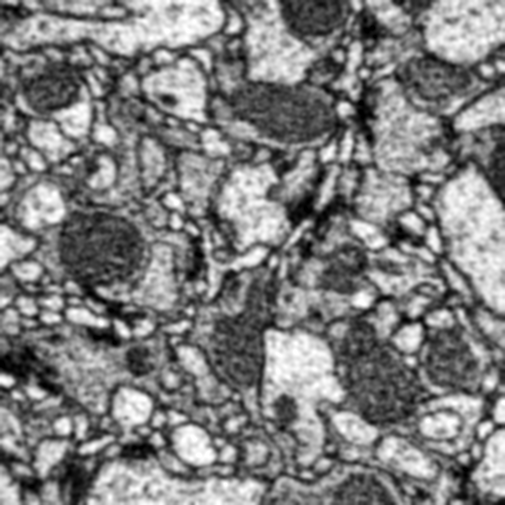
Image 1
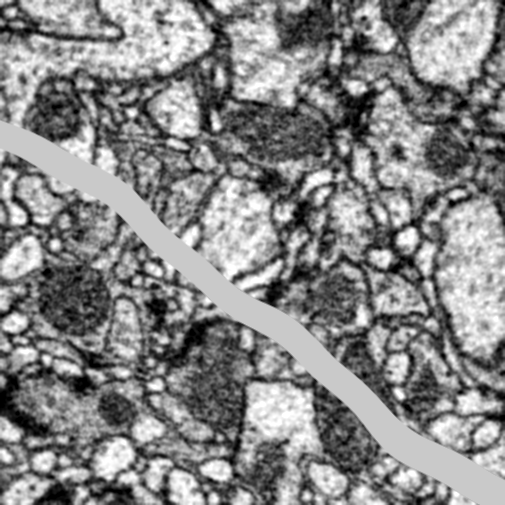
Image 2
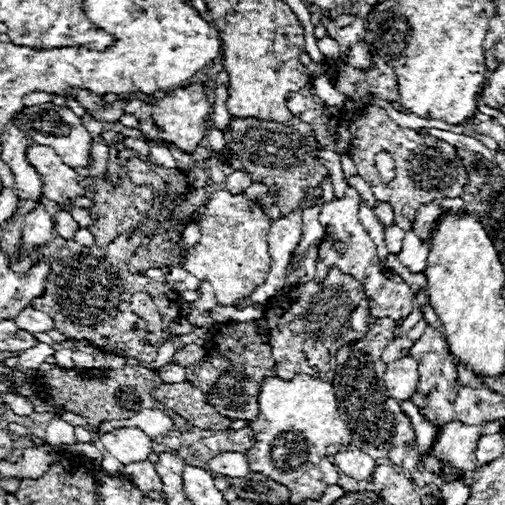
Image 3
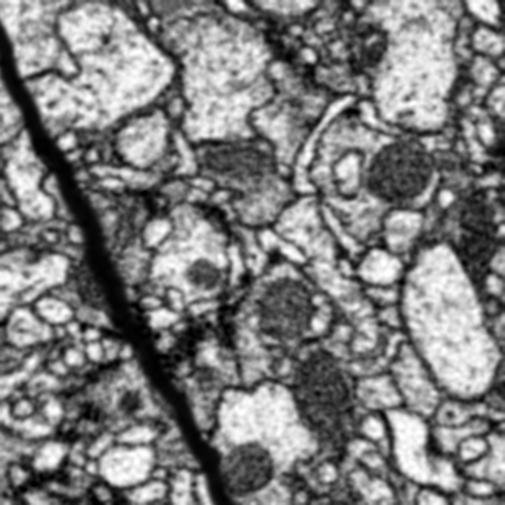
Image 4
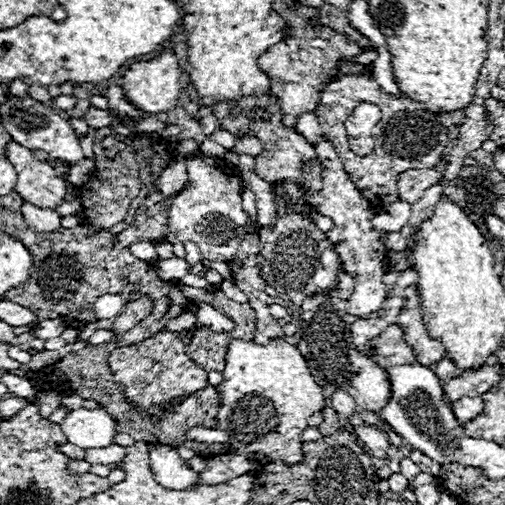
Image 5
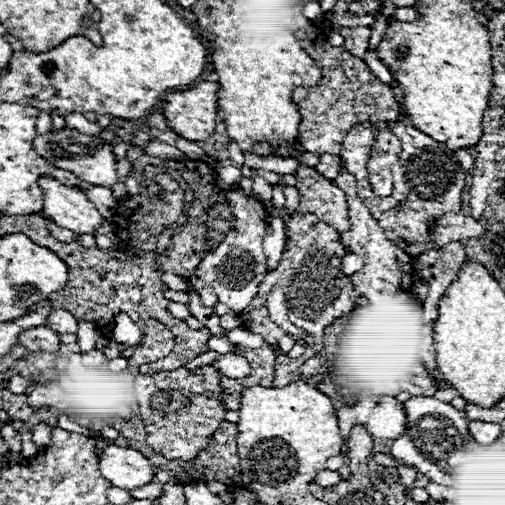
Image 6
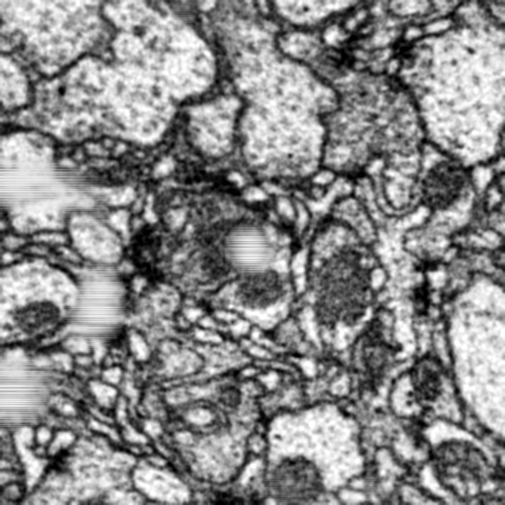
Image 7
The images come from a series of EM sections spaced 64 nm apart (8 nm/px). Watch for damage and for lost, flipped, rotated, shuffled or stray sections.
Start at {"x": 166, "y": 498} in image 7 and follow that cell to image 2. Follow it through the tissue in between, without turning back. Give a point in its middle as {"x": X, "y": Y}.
{"x": 113, "y": 454}

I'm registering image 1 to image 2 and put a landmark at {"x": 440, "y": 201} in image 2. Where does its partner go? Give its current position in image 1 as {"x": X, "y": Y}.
{"x": 430, "y": 186}

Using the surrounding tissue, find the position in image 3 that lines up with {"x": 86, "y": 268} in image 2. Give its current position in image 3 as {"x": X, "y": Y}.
{"x": 99, "y": 253}

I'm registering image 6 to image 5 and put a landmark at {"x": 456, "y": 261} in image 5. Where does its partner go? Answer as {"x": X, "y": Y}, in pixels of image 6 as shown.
{"x": 475, "y": 311}

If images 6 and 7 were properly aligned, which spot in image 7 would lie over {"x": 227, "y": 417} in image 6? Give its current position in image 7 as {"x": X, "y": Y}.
{"x": 256, "y": 434}

